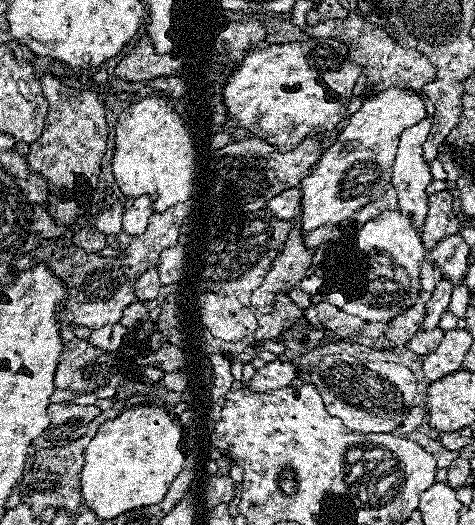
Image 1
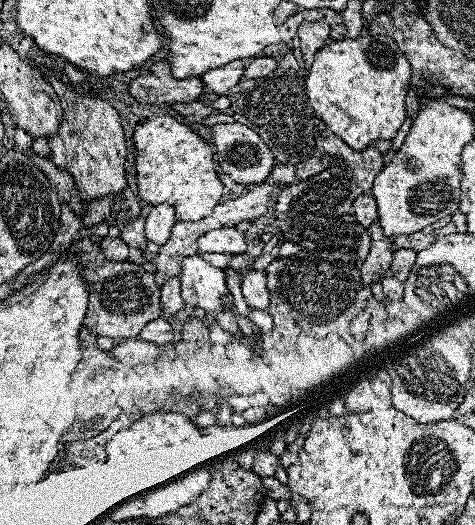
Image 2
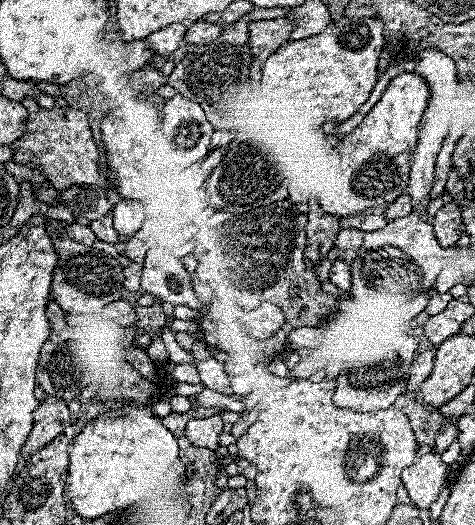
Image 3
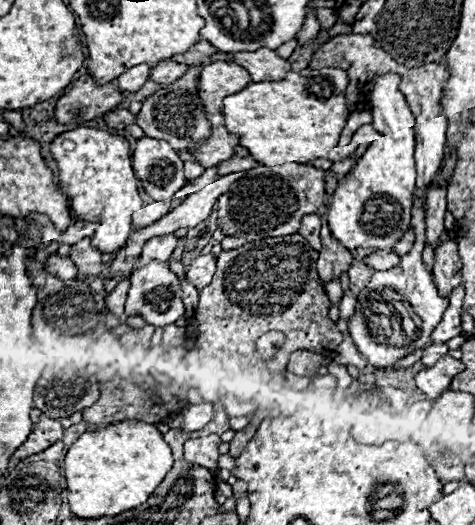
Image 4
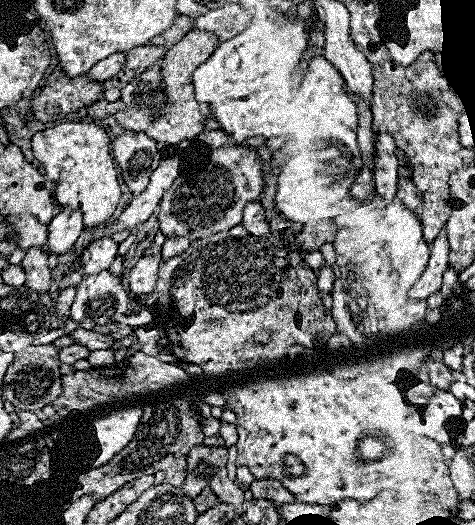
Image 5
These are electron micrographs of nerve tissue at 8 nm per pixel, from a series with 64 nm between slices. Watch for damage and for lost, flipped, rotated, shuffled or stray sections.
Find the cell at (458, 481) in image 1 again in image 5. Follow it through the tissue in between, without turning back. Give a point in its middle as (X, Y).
(441, 375)

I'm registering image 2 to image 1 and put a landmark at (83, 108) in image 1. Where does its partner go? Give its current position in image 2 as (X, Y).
(95, 114)

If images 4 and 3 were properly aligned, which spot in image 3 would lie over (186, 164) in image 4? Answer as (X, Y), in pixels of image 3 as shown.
(215, 129)

